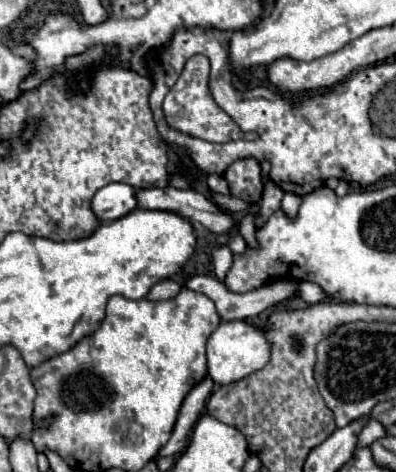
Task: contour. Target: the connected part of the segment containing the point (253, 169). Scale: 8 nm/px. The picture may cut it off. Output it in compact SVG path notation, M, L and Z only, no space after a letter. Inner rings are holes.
M243 158L233 162L225 172L225 180L235 198L241 198L249 204L257 204L261 200L263 184L261 184L261 166L257 160Z

